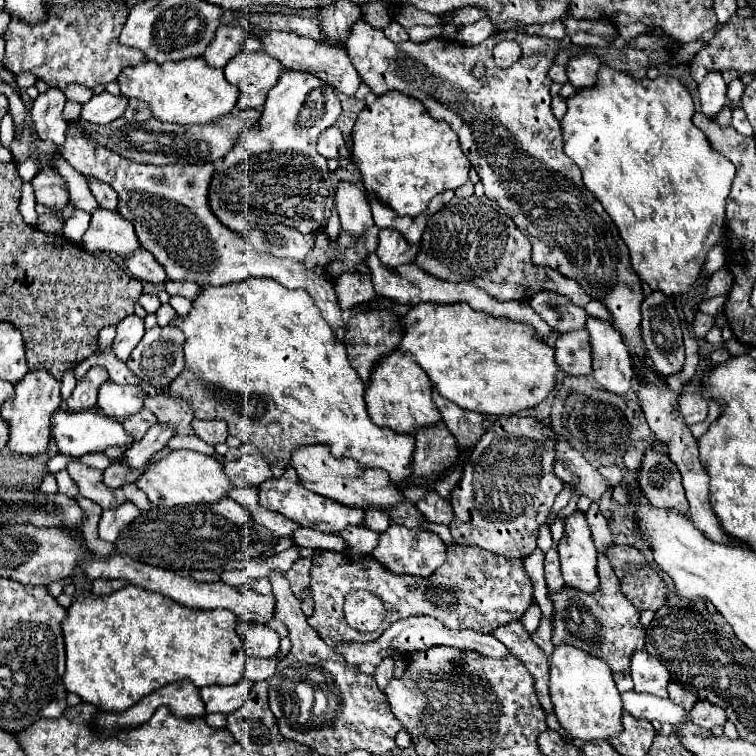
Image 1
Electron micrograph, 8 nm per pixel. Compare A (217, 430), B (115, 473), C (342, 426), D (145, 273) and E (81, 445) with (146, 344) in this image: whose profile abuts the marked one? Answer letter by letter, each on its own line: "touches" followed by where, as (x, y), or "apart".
A: apart
B: apart
C: touches (182, 351)
D: apart
E: apart

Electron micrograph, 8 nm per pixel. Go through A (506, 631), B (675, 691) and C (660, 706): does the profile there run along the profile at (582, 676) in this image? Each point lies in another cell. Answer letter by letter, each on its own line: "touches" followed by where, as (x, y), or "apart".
A: touches (548, 686)
B: apart
C: touches (622, 702)

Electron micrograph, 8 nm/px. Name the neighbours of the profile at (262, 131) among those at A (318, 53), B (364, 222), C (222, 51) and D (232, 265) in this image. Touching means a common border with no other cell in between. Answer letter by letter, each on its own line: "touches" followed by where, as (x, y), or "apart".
A: touches (314, 75)
B: touches (334, 194)
C: apart
D: touches (213, 211)

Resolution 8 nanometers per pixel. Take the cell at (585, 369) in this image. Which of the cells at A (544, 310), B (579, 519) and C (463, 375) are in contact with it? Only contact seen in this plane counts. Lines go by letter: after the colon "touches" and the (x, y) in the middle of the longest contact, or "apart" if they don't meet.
A: touches (574, 330)
B: apart
C: touches (555, 360)

